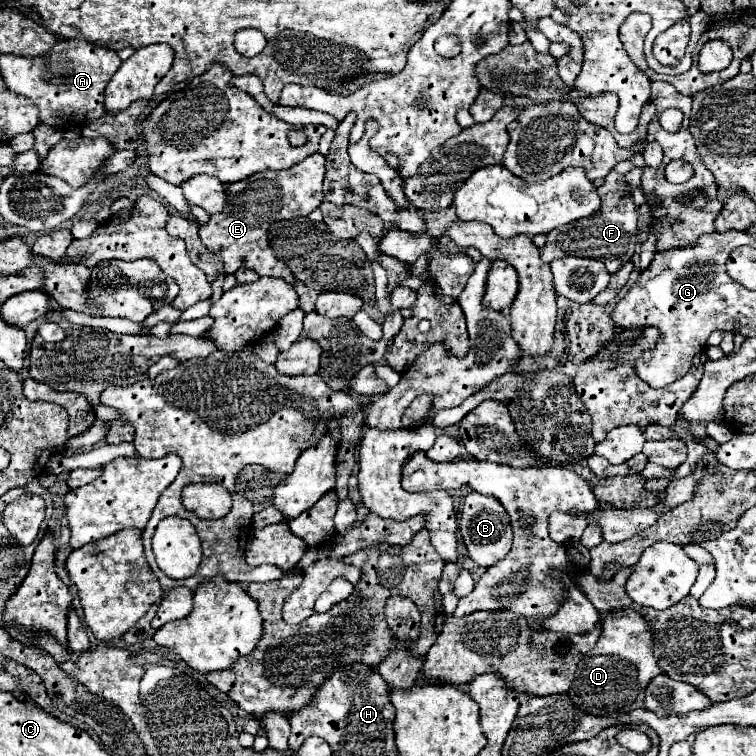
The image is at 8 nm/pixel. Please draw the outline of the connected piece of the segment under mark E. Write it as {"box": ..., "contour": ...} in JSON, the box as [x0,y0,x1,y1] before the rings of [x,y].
{"box":[198,153,324,285],"contour":[[[314,153],[308,159],[292,165],[290,169],[284,169],[284,171],[260,171],[260,173],[248,177],[248,179],[230,183],[228,185],[228,207],[220,215],[218,213],[210,215],[208,223],[198,225],[198,235],[200,235],[202,243],[210,251],[214,251],[214,253],[218,253],[222,257],[224,273],[234,273],[240,267],[246,267],[246,269],[254,269],[256,273],[282,277],[286,283],[292,285],[294,283],[294,275],[292,275],[290,267],[282,259],[278,259],[274,255],[272,248],[269,245],[264,245],[264,241],[268,239],[268,227],[272,223],[288,221],[292,217],[308,217],[322,203],[322,199],[324,199],[322,197],[322,179],[324,179],[324,157],[320,153]]]}

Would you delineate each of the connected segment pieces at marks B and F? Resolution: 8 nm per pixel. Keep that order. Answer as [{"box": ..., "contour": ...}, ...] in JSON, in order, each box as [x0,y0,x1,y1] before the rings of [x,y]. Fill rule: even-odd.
[{"box":[460,491,512,567],"contour":[[[470,491],[464,499],[460,533],[466,543],[470,559],[480,567],[492,567],[494,563],[504,559],[510,551],[510,545],[512,545],[512,527],[510,527],[510,521],[508,521],[504,507],[494,497],[486,497],[476,491]]]},{"box":[540,171,638,275],"contour":[[[612,171],[604,179],[604,185],[598,187],[598,195],[602,199],[602,207],[600,207],[598,215],[592,215],[588,219],[580,219],[576,223],[564,225],[562,229],[554,229],[550,233],[554,237],[548,237],[546,245],[540,249],[544,263],[552,263],[554,259],[560,259],[566,255],[592,257],[592,259],[604,261],[608,273],[612,275],[620,265],[624,265],[632,259],[634,249],[636,249],[638,215],[636,215],[636,207],[632,201],[630,185],[624,181],[624,175],[618,175],[616,171]]]}]

